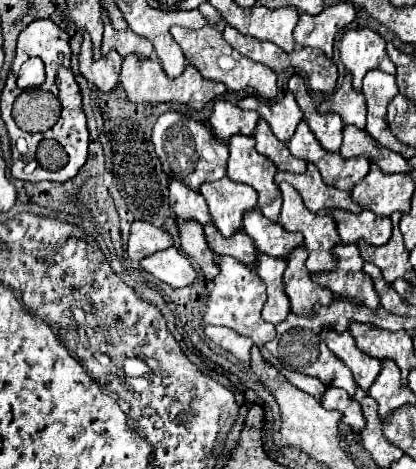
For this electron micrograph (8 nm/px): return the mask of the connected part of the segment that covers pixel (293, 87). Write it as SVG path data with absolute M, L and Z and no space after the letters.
M293 74L289 78L289 90L295 94L295 98L305 114L305 122L311 126L311 130L315 132L321 146L327 152L339 152L341 132L343 132L343 122L341 122L339 114L337 112L321 114L313 102L309 90L305 88L305 80L299 74Z

